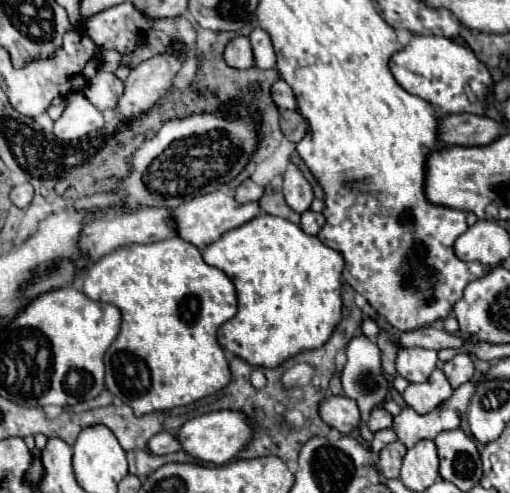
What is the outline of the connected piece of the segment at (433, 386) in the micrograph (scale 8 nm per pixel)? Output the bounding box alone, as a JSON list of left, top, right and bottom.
[403,368,453,414]

